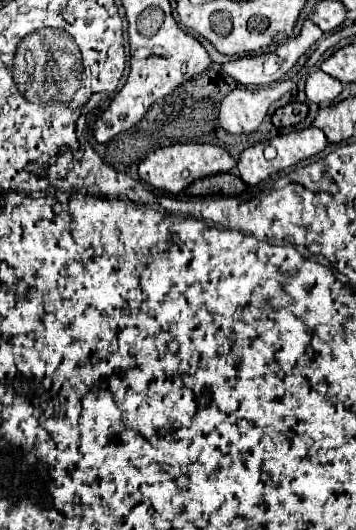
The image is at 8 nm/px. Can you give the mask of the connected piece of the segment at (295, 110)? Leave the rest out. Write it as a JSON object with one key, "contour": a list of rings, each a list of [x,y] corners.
{"contour":[[[291,102],[283,108],[279,108],[275,114],[273,114],[273,124],[277,128],[289,128],[289,126],[295,126],[299,124],[301,120],[305,120],[307,116],[307,104],[301,104],[301,102]]]}

